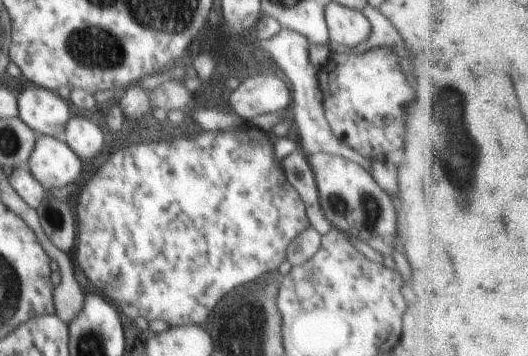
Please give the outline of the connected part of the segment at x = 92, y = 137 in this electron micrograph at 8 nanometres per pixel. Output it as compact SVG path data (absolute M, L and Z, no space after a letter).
M71 116L63 140L81 159L93 159L105 145L105 135L96 116Z

